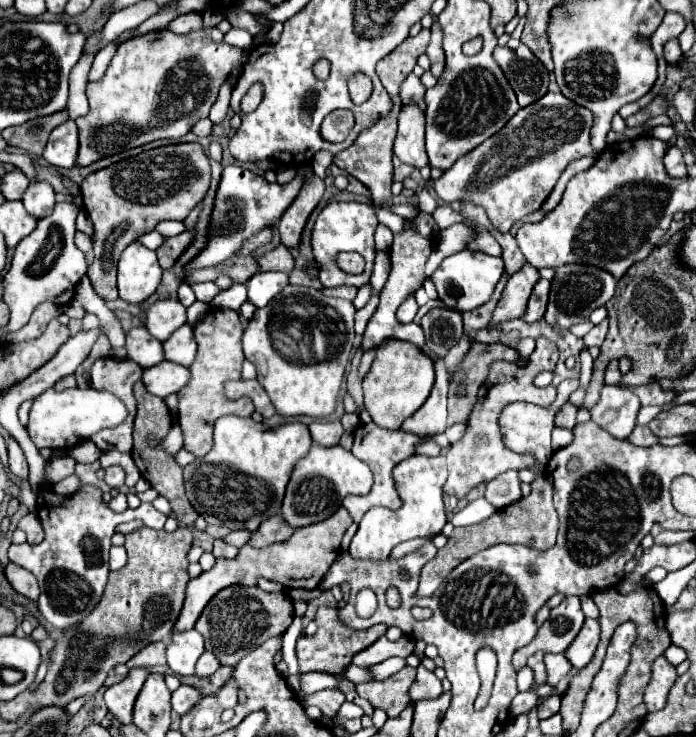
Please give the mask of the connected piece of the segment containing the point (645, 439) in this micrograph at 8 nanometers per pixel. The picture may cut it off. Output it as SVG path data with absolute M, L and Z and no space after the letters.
M636 426L626 440L630 444L634 444L634 446L652 446L652 444L658 444L658 438L650 432L648 426Z

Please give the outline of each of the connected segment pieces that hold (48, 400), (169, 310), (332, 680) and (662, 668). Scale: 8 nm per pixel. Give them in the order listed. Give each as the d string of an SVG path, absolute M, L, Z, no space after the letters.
M50 388L40 398L34 400L26 428L36 448L66 450L88 440L96 430L102 430L104 426L116 426L124 422L124 418L126 418L126 406L114 394L108 394L104 390L98 392L92 388L86 390L74 388L64 392L56 392L54 388Z
M156 300L146 314L146 328L160 342L182 324L186 324L186 308L178 300Z
M312 672L312 674L302 674L300 676L300 698L308 696L308 694L314 694L318 690L324 690L324 688L338 688L338 680L336 676L330 676L330 674L320 674L320 672Z
M664 656L654 660L652 676L650 676L650 682L644 690L644 703L648 713L664 708L668 699L668 692L672 688L672 682L676 678L678 678L676 668L668 666L668 662L664 662Z

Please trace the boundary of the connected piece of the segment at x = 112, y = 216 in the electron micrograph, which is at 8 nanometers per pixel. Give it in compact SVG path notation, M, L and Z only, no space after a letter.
M186 142L186 144L172 144L172 146L160 146L148 152L142 152L140 156L116 162L104 170L98 170L90 176L84 178L80 184L82 200L84 200L84 212L94 224L94 234L92 234L92 246L94 246L94 264L88 270L88 278L94 286L94 290L100 294L104 300L116 300L118 290L116 290L116 264L122 254L122 250L132 242L138 240L142 234L152 232L158 222L164 220L178 220L182 222L190 210L202 202L210 188L210 162L208 156L204 154L202 146L198 142Z

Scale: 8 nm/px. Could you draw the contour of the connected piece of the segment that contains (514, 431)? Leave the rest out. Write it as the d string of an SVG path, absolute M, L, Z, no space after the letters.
M564 380L558 384L558 396L556 400L552 402L552 406L548 408L542 408L539 406L532 406L530 403L514 402L514 404L508 404L500 416L500 428L502 428L502 434L504 434L504 442L510 450L514 452L520 452L520 454L530 454L534 456L538 462L546 464L550 460L550 456L554 454L552 446L550 446L550 432L554 428L554 416L556 412L568 402L570 394L578 388L578 380Z

